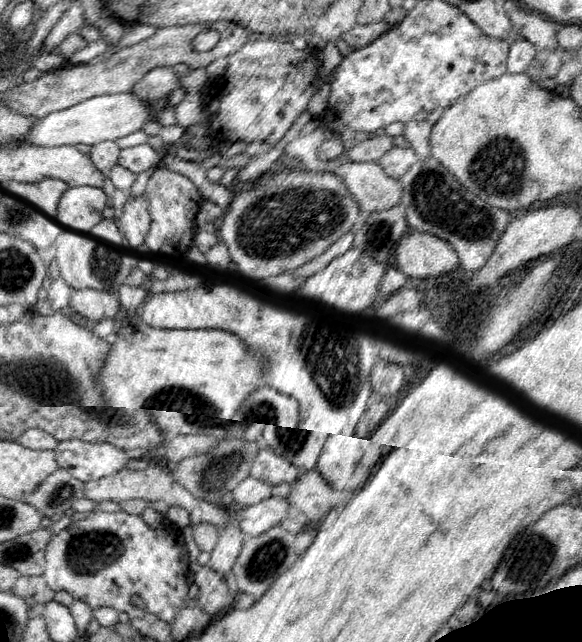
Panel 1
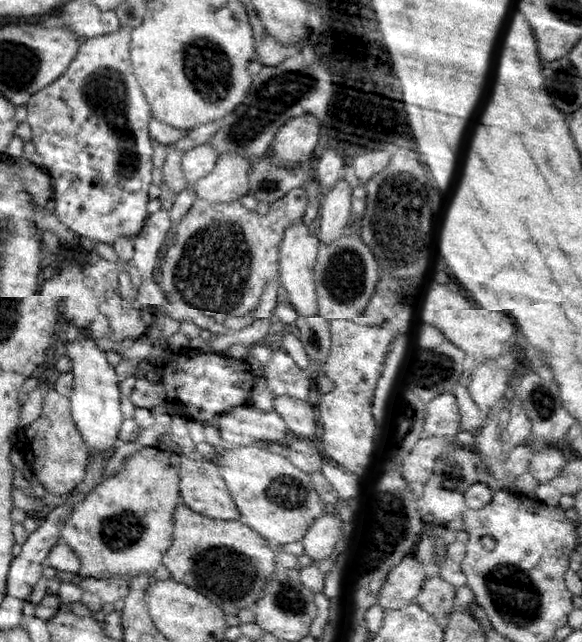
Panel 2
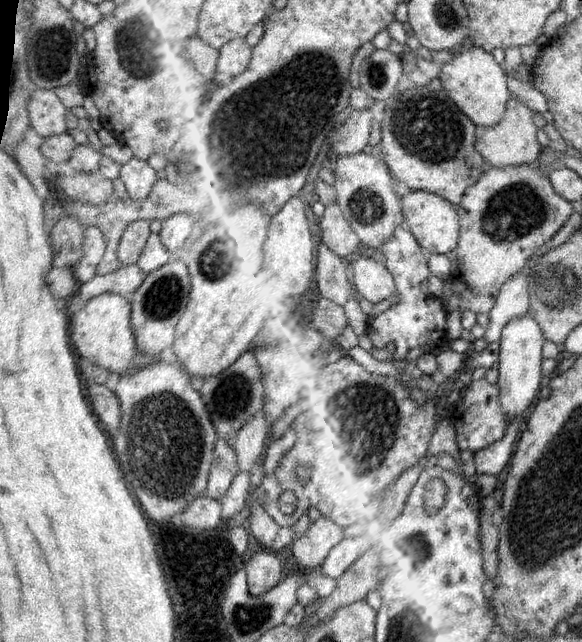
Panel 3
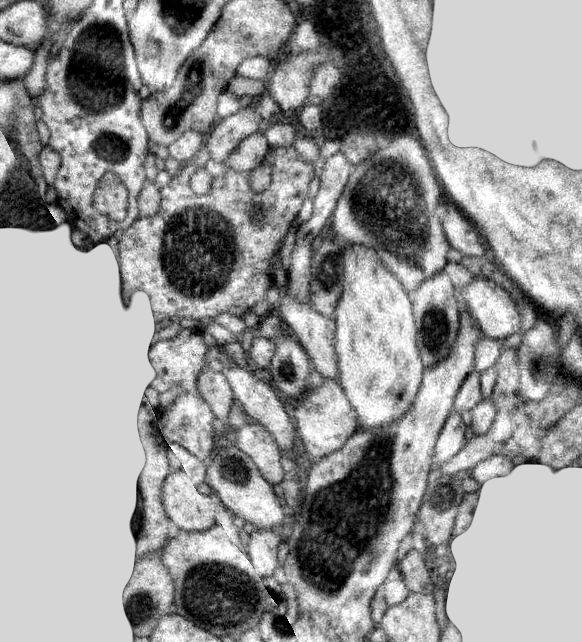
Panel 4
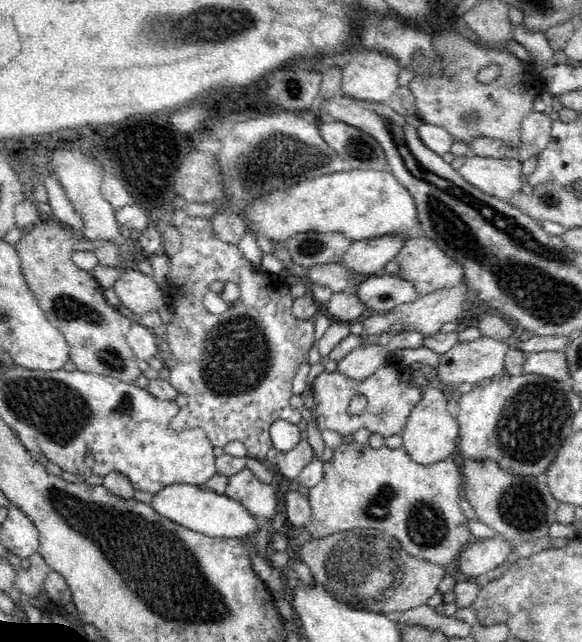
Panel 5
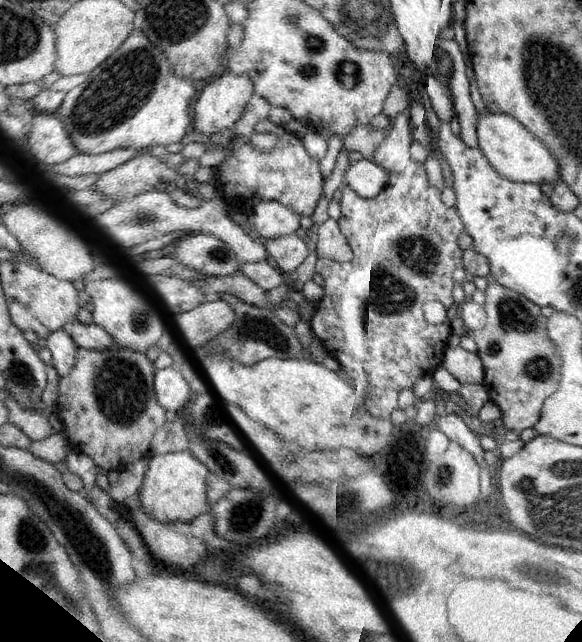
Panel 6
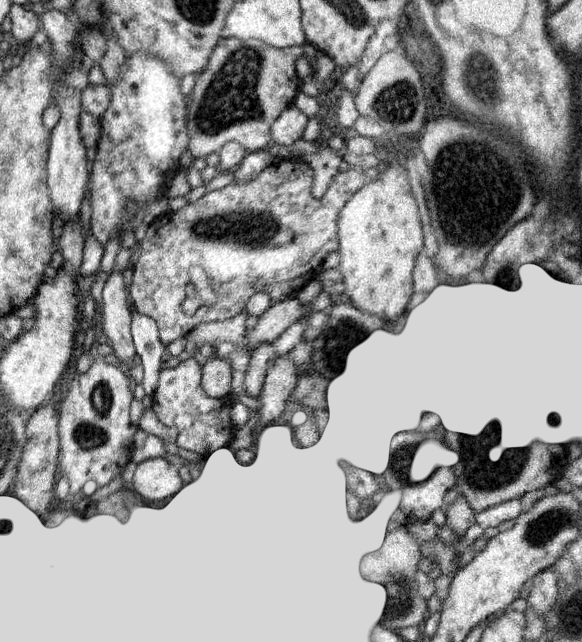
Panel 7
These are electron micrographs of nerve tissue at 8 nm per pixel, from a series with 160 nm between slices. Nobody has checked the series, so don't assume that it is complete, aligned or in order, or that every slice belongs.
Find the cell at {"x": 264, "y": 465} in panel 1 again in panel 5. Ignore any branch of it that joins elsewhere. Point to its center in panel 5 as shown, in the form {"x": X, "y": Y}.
{"x": 499, "y": 178}

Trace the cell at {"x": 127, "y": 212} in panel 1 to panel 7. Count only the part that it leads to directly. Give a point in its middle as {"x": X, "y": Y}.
{"x": 216, "y": 379}

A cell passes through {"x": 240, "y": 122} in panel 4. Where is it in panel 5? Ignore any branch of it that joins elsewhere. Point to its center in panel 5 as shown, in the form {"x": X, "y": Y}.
{"x": 139, "y": 292}

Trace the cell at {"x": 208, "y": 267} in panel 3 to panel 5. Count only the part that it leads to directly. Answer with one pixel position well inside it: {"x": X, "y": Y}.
{"x": 363, "y": 203}

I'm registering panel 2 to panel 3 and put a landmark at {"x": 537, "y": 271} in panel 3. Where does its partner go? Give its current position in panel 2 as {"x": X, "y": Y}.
{"x": 91, "y": 463}

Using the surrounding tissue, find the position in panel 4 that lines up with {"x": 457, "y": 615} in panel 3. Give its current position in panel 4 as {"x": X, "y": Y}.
{"x": 56, "y": 111}

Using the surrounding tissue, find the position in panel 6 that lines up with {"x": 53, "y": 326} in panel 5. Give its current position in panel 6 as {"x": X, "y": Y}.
{"x": 541, "y": 358}

